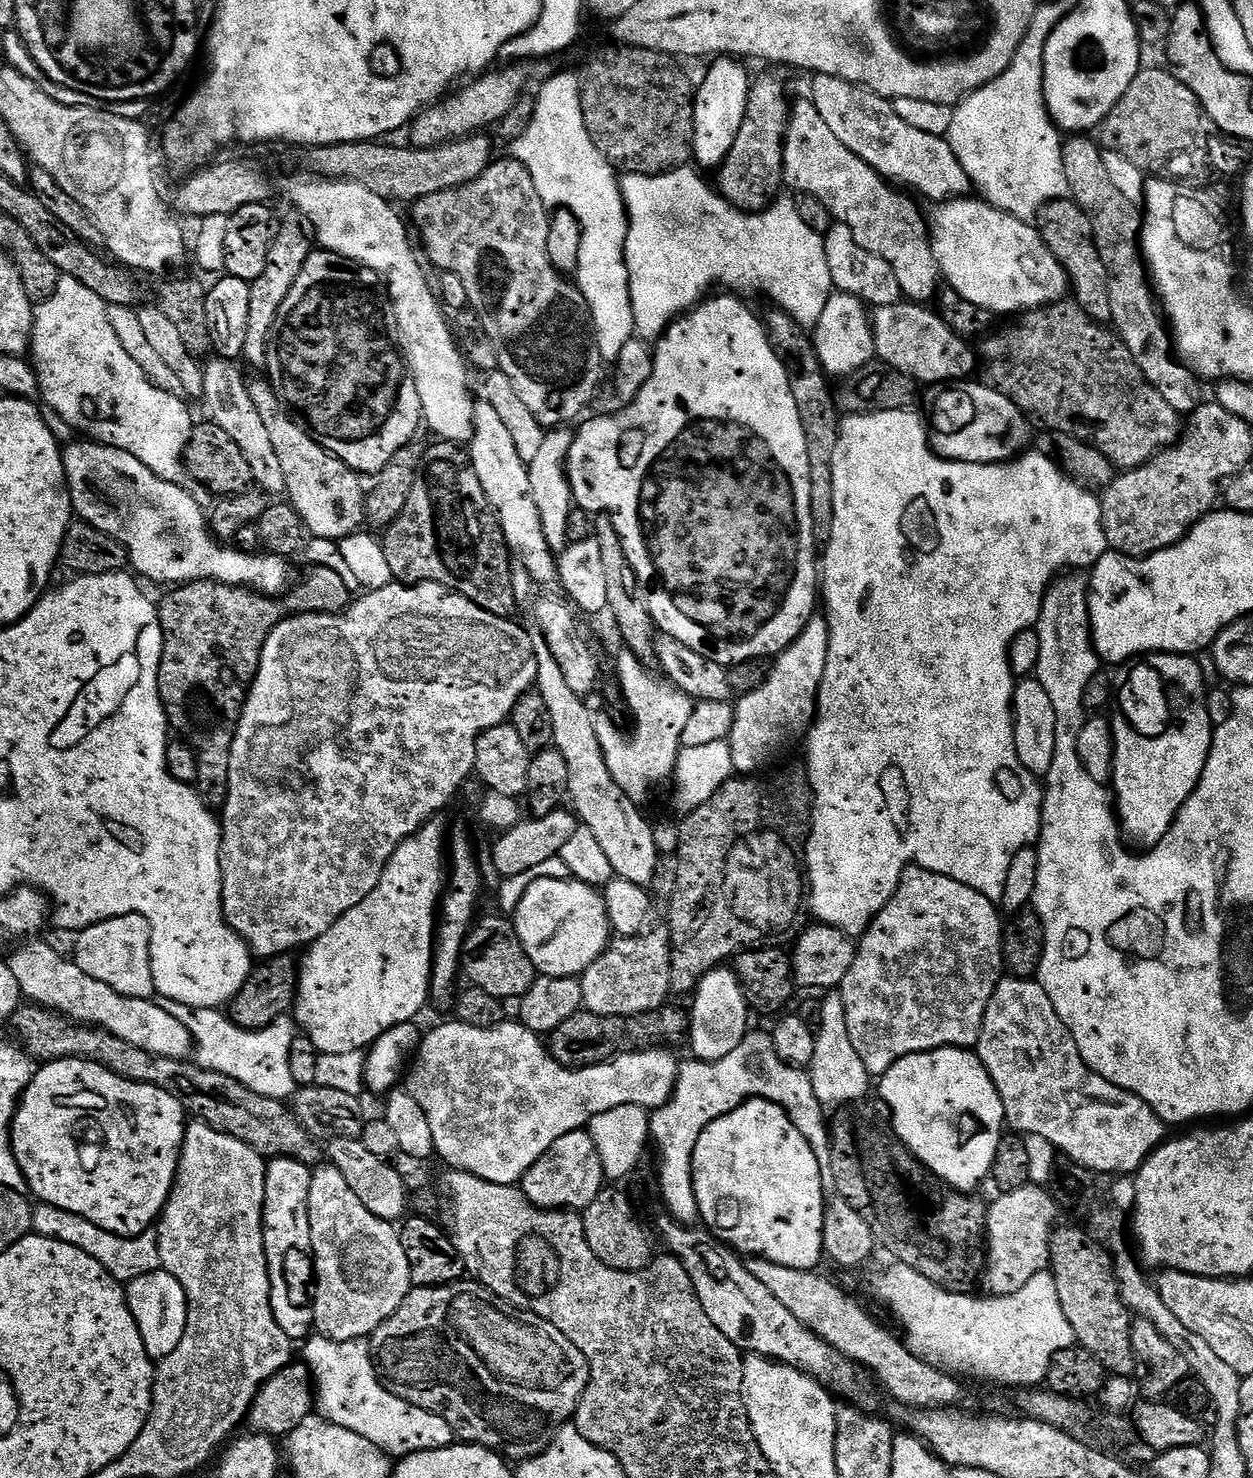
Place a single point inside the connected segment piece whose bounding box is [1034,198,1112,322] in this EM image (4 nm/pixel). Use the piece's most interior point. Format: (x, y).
(1064, 227)

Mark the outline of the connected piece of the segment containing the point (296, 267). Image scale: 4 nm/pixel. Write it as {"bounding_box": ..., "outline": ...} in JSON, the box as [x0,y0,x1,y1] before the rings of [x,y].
{"bounding_box":[243,227,310,365],"outline":[[[281,227],[270,246],[270,254],[266,258],[266,270],[258,274],[258,278],[250,283],[250,318],[246,322],[246,346],[243,359],[252,364],[263,365],[268,358],[268,340],[272,337],[274,318],[278,318],[278,310],[282,310],[282,302],[286,302],[286,294],[290,294],[290,286],[298,282],[298,274],[302,274],[302,266],[310,251],[310,236],[300,228]]]}

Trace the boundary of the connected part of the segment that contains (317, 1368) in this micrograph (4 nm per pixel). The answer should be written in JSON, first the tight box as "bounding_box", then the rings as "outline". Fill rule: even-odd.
{"bounding_box":[302,1334,453,1458],"outline":[[[316,1334],[304,1346],[302,1360],[312,1371],[315,1411],[334,1426],[360,1434],[392,1458],[447,1448],[453,1443],[452,1427],[438,1414],[422,1410],[385,1390],[376,1375],[372,1345],[367,1339],[327,1340],[325,1336]]]}

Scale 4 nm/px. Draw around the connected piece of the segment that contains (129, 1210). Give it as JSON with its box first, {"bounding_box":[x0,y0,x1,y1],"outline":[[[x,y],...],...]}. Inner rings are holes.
{"bounding_box":[12,1060,186,1236],"outline":[[[49,1060],[37,1067],[36,1076],[25,1090],[16,1106],[16,1117],[12,1120],[12,1153],[28,1184],[28,1192],[41,1204],[58,1206],[58,1210],[70,1210],[70,1214],[78,1214],[94,1226],[119,1236],[141,1236],[159,1221],[160,1213],[172,1193],[172,1184],[176,1180],[176,1169],[180,1167],[180,1147],[184,1145],[184,1129],[186,1113],[178,1102],[166,1090],[158,1090],[158,1086],[139,1084],[133,1080],[122,1078],[92,1060]]]}

